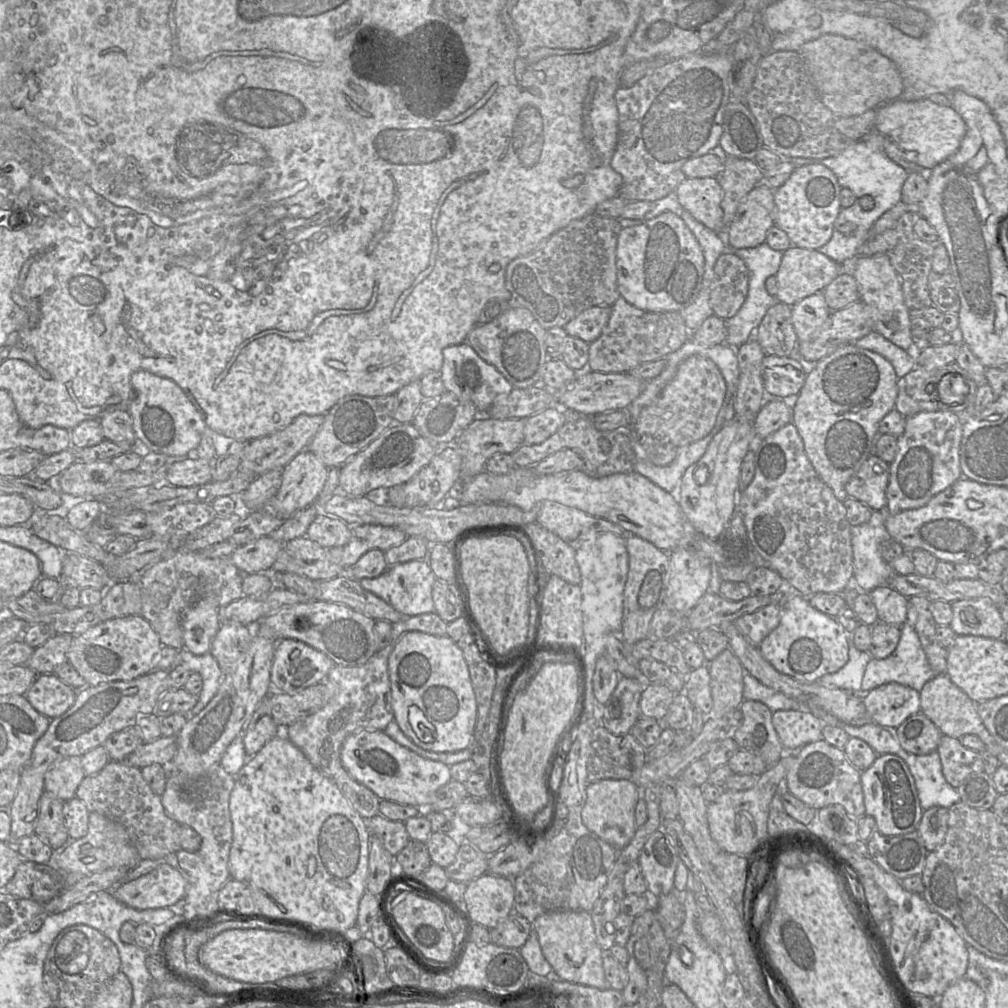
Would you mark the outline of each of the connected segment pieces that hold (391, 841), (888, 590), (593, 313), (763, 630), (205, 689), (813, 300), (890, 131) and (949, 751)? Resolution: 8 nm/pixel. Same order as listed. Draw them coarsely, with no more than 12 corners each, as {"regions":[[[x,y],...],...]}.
{"regions":[[[379,813],[365,820],[391,855],[397,856],[410,837],[404,822]],[[889,585],[869,594],[878,621],[907,622],[907,597]],[[610,306],[582,311],[563,328],[589,344],[601,335]],[[772,603],[734,621],[759,646],[780,622],[782,605]],[[179,650],[180,663],[202,677],[202,690],[189,716],[215,696],[223,678],[210,652]],[[822,292],[791,307],[798,342],[814,340],[831,315]],[[928,98],[877,108],[874,130],[929,172],[966,124]],[[942,735],[937,752],[954,788],[984,771],[982,755]]]}

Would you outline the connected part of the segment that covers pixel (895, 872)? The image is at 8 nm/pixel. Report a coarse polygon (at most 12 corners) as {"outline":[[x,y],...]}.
{"outline":[[918,831],[867,840],[869,857],[898,880],[921,875]]}

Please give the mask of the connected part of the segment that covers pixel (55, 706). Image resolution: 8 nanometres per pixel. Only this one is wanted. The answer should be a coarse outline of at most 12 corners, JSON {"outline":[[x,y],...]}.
{"outline":[[55,673],[40,674],[25,697],[49,719],[64,714],[77,691]]}

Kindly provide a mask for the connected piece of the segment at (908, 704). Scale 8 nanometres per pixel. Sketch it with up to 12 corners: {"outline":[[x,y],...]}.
{"outline":[[891,682],[863,699],[870,721],[897,728],[920,692]]}

